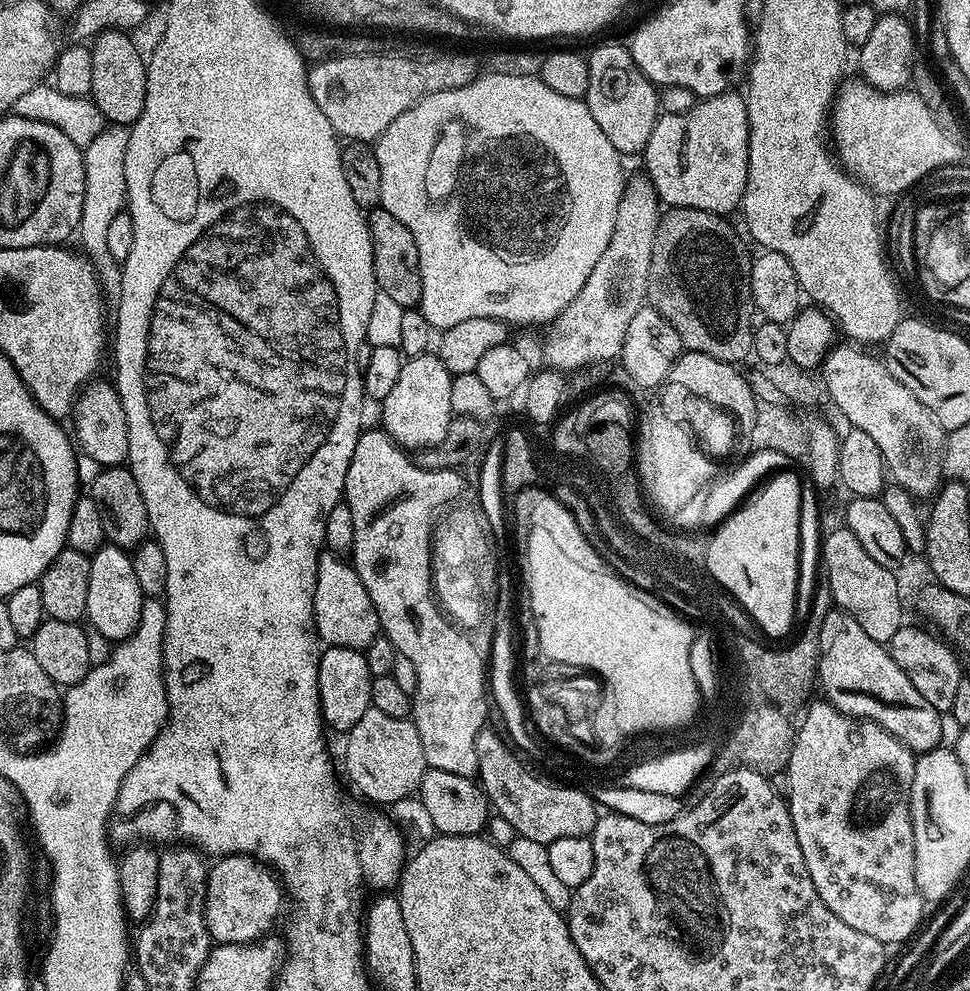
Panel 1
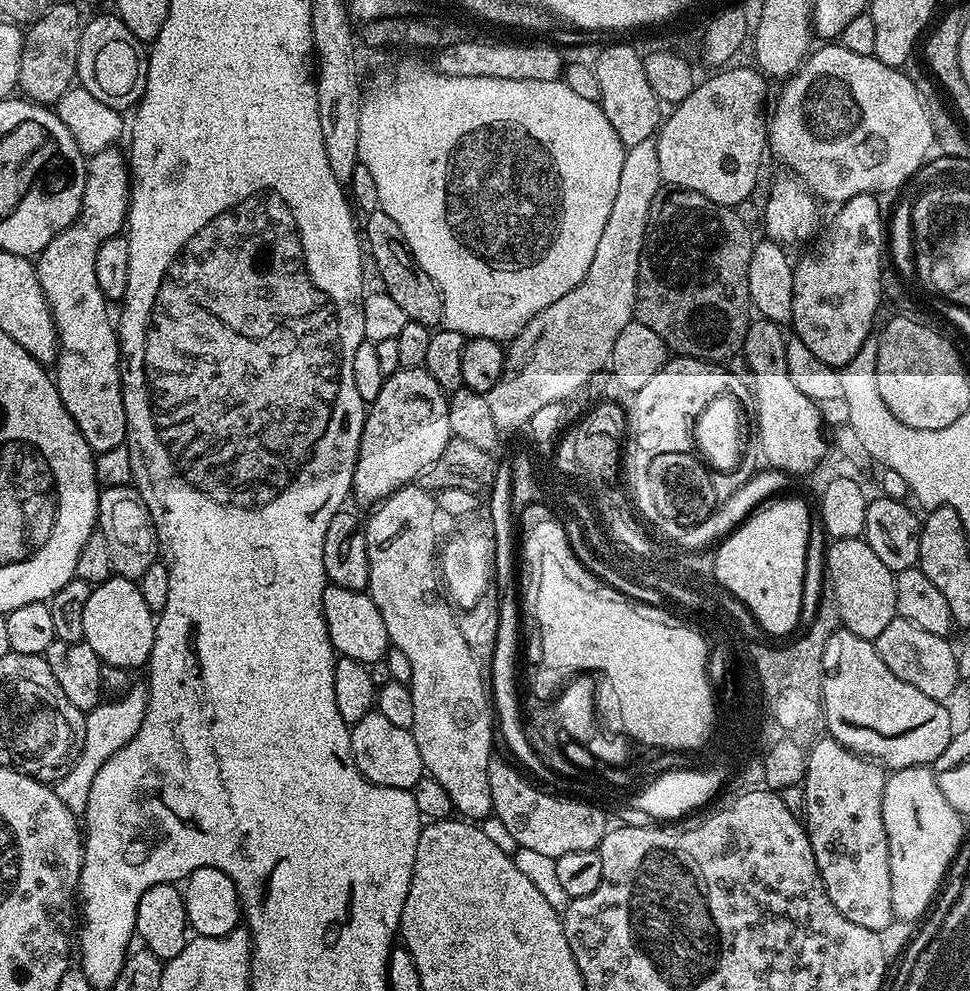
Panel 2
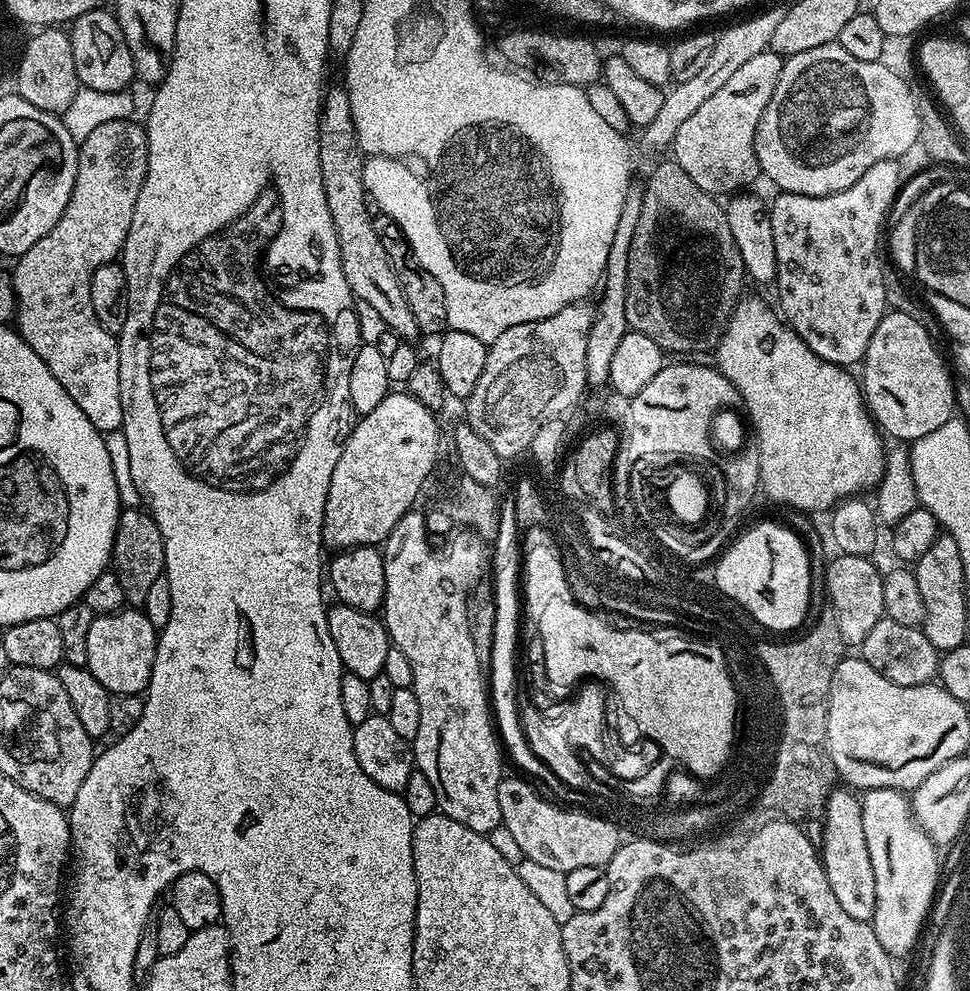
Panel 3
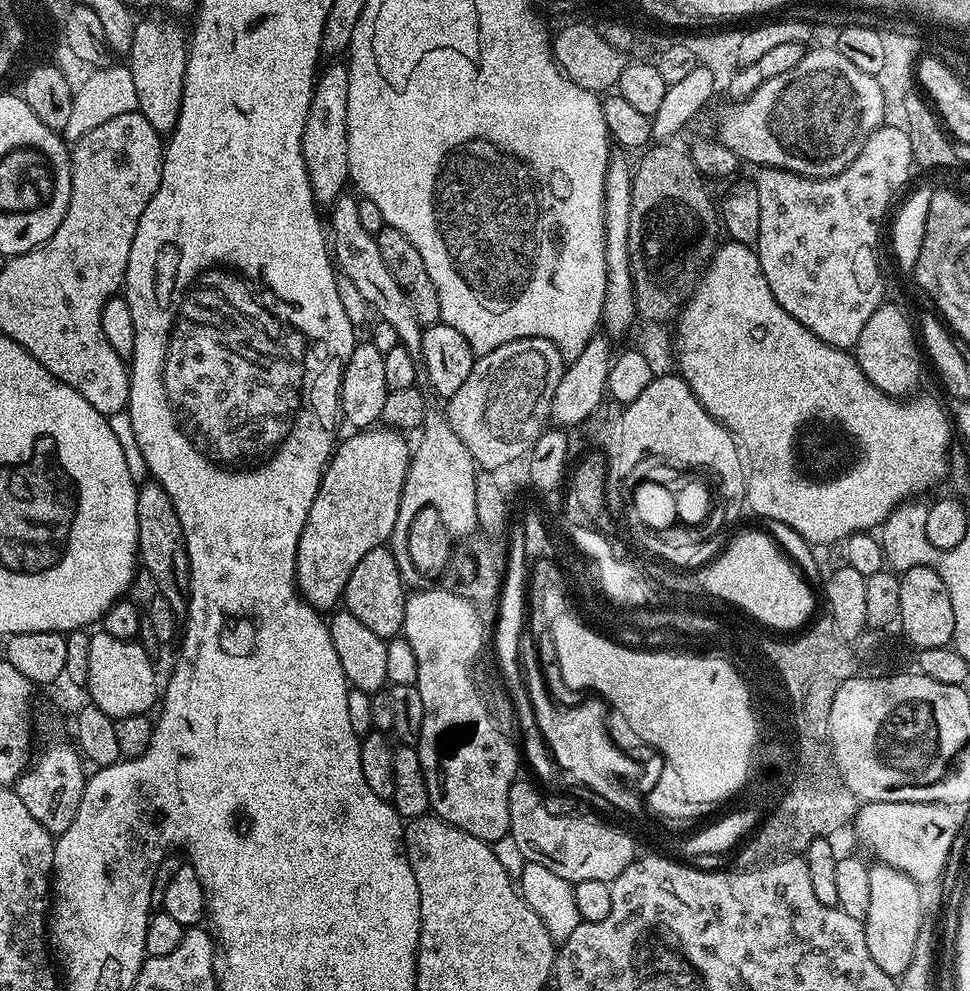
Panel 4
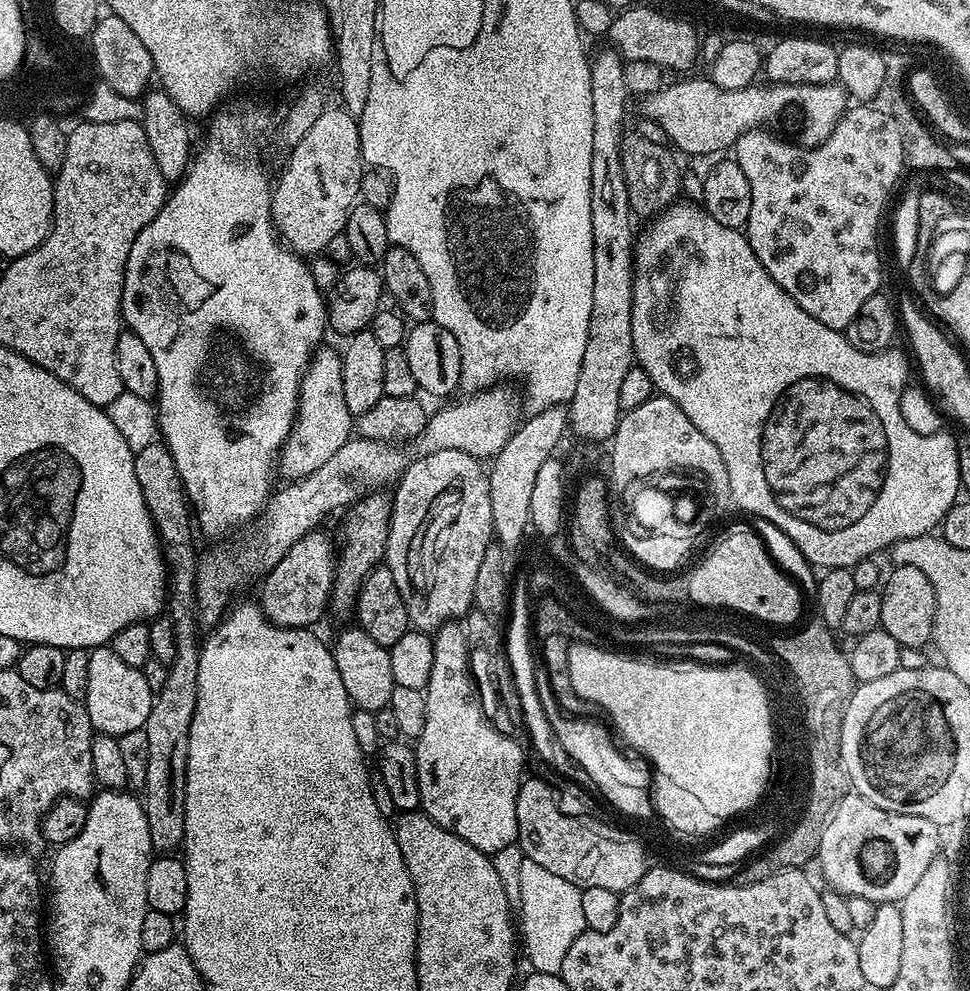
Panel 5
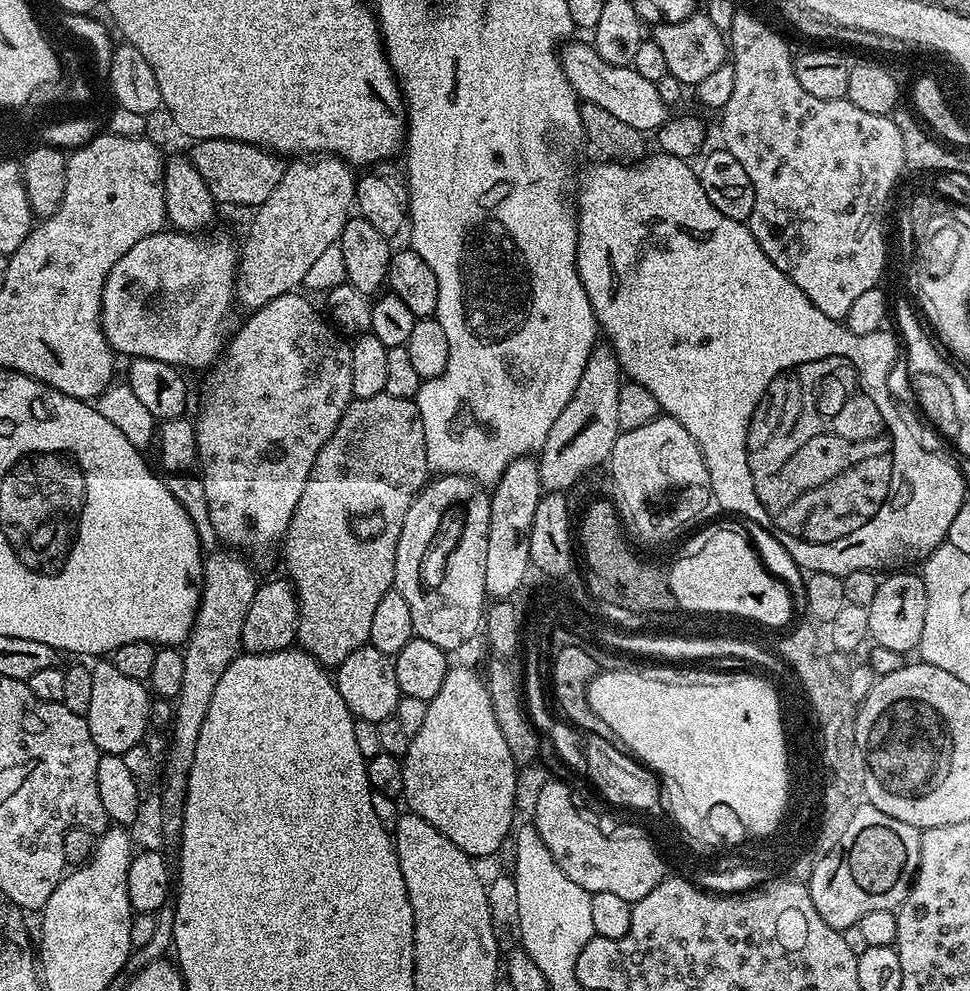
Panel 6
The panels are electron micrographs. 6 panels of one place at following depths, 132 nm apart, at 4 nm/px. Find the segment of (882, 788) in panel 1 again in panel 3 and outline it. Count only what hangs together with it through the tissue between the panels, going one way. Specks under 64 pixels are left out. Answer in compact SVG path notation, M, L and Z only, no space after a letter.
M837 787L823 806L822 819L825 826L822 859L826 878L830 878L830 890L834 890L842 910L846 910L850 918L871 921L878 898L878 886L874 886L874 866L870 862L870 850L866 850L860 796L847 787Z

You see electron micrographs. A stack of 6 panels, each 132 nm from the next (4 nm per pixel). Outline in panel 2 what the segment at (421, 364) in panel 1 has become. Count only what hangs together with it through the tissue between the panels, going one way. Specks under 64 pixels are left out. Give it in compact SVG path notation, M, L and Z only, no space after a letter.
M400 368L393 376L387 377L378 394L378 398L371 401L364 417L364 429L360 439L360 454L356 458L356 469L352 479L351 495L356 496L360 504L375 505L394 494L400 488L413 483L446 450L448 441L453 439L450 430L450 414L448 413L448 396L440 389L438 382L430 378L430 374L423 368Z

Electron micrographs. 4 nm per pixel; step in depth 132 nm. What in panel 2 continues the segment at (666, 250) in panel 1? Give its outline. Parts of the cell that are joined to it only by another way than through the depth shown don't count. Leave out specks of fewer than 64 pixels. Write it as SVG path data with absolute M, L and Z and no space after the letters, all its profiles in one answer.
M665 187L650 206L648 232L640 255L635 319L650 326L676 356L727 362L744 347L748 326L754 319L750 298L750 258L754 235L736 208L710 202L688 188Z

